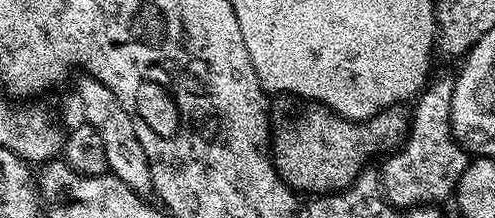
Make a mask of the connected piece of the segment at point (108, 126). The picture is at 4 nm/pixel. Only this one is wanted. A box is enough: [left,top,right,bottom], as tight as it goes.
[77,75,153,197]

